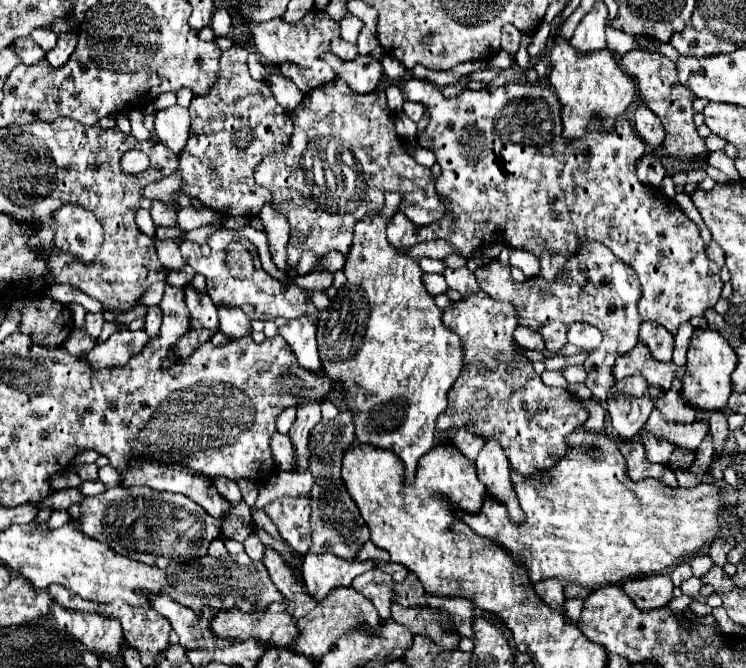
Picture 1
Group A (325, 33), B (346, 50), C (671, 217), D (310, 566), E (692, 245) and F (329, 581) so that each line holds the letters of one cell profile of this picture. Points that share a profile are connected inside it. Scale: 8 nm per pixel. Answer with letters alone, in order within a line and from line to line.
A
B
C E
D F

